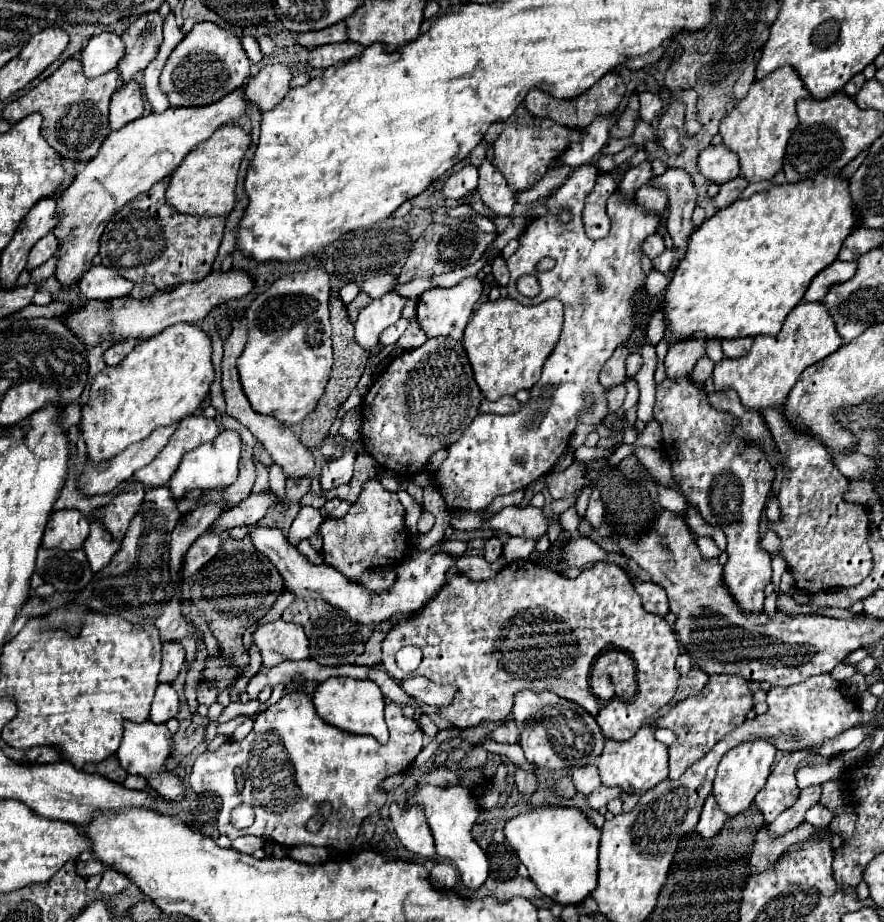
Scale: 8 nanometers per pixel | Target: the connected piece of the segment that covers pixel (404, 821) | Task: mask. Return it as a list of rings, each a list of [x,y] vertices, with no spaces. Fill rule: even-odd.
[[[391,803],[391,821],[395,825],[395,833],[399,841],[417,855],[433,855],[435,843],[431,829],[425,821],[423,809],[419,805],[411,807],[409,811],[403,811],[397,807],[397,803]]]

